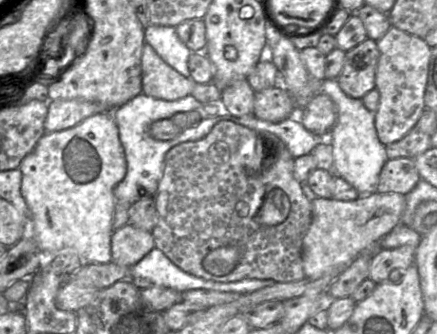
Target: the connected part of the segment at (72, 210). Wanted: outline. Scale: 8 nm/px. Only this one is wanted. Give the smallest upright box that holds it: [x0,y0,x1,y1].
[20,112,127,266]

